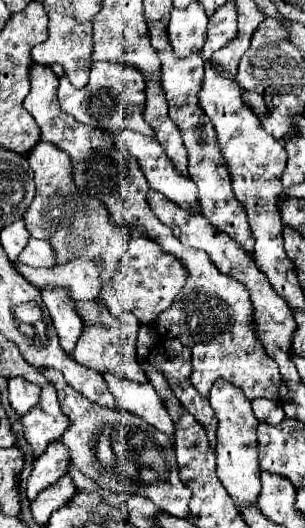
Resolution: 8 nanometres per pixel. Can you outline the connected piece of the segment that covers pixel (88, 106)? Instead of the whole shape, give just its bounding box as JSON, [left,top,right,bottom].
[57,62,153,136]

